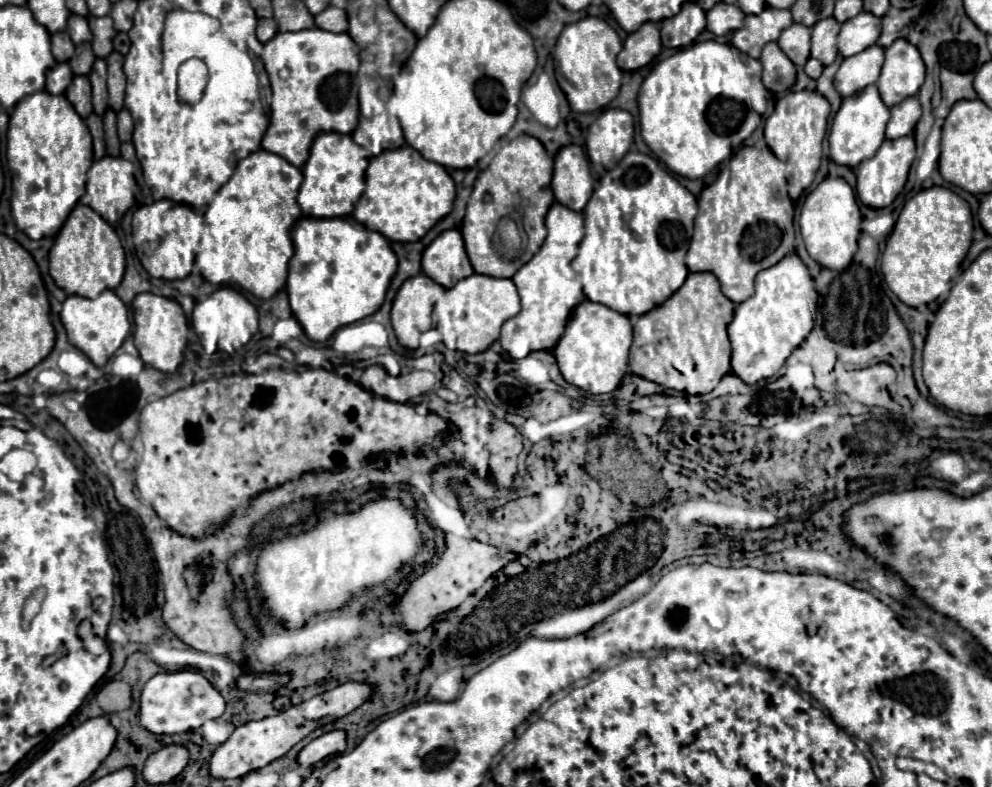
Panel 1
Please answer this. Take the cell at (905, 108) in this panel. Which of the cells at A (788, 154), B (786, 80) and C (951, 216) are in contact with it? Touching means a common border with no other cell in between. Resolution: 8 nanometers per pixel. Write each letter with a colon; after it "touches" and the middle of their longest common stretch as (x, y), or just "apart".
A: apart
B: apart
C: apart

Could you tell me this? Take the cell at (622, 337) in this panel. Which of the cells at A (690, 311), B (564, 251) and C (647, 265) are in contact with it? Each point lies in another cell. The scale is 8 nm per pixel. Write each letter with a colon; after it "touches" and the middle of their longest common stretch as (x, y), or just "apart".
A: touches (632, 330)
B: touches (566, 324)
C: touches (609, 307)

